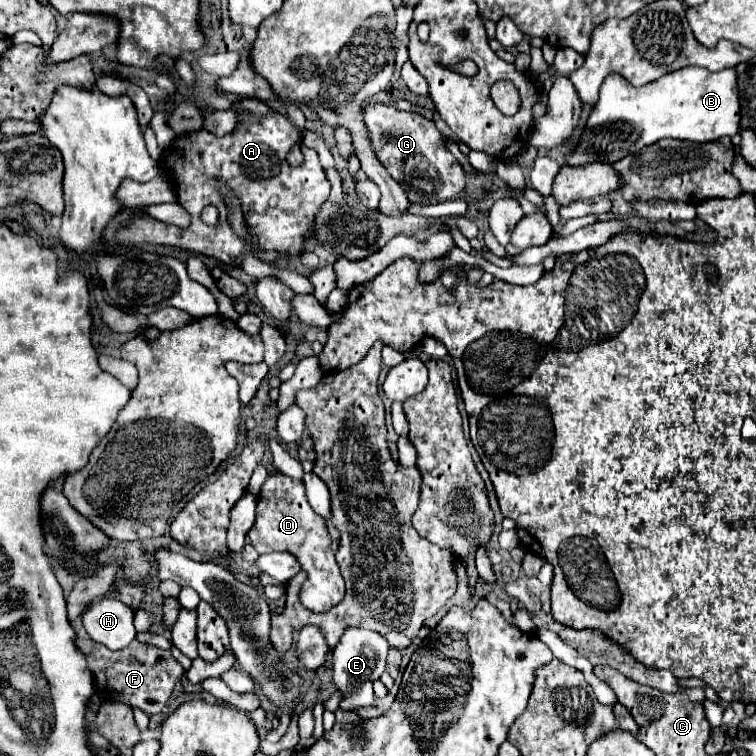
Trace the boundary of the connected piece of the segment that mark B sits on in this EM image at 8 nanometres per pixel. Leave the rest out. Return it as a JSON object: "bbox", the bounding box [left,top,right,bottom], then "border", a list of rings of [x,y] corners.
{"bbox":[567,66,739,164],"border":[[[687,66],[681,70],[675,70],[643,88],[631,88],[623,76],[609,76],[599,92],[599,100],[591,110],[591,116],[587,120],[587,130],[581,136],[581,142],[577,146],[577,152],[567,156],[567,164],[587,164],[595,160],[603,162],[617,162],[627,154],[639,152],[641,148],[655,144],[655,140],[661,138],[677,138],[677,140],[689,140],[689,142],[707,142],[717,140],[723,136],[735,136],[739,132],[739,88],[737,88],[737,72],[733,70],[721,70],[721,72],[709,72],[701,66]]]}

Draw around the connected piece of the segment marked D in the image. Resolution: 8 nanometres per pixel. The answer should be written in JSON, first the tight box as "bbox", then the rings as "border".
{"bbox":[249,474,345,612],"border":[[[269,474],[257,498],[257,518],[253,528],[249,530],[249,540],[259,554],[269,554],[279,550],[279,552],[289,552],[299,560],[301,568],[308,576],[301,586],[299,596],[305,608],[313,612],[325,612],[331,606],[339,604],[339,600],[343,600],[345,582],[343,582],[343,576],[339,574],[339,566],[331,550],[327,524],[307,504],[305,488],[301,480],[293,480],[283,474]]]}

